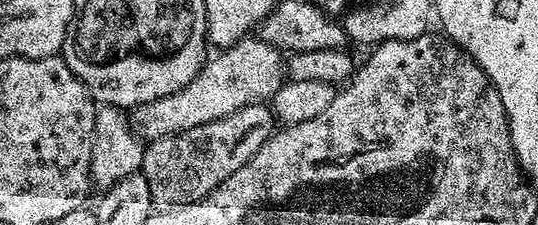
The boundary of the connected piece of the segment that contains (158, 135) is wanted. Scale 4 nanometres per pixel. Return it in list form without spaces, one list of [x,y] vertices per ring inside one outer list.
[[[258,37],[240,39],[232,47],[222,48],[213,55],[204,62],[197,77],[185,89],[130,108],[131,128],[140,139],[164,139],[189,129],[197,129],[197,125],[224,119],[229,117],[229,113],[237,113],[237,109],[248,107],[250,103],[270,100],[285,82],[284,56],[278,47]]]

